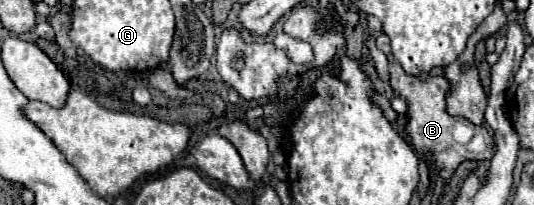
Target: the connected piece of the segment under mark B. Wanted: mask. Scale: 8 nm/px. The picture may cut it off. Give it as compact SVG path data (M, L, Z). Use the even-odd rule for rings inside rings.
M381 34L377 38L377 48L381 52L385 52L385 56L389 58L389 72L391 72L391 88L395 90L397 96L401 96L403 100L407 100L409 104L409 124L407 124L407 132L411 136L411 142L415 146L415 150L419 154L425 154L425 152L431 152L433 158L435 158L435 164L439 168L439 176L443 180L449 180L451 174L455 172L455 168L463 162L463 160L489 160L493 156L493 138L489 136L489 132L481 126L479 134L483 134L485 138L485 152L471 152L467 144L461 144L455 140L453 136L453 130L455 130L455 124L457 124L457 118L451 118L445 110L445 94L449 90L449 82L443 78L443 76L433 76L429 80L421 80L421 78L415 78L415 76L409 76L405 74L405 70L401 68L401 64L393 58L391 54L391 48L389 48L389 38L385 34Z

